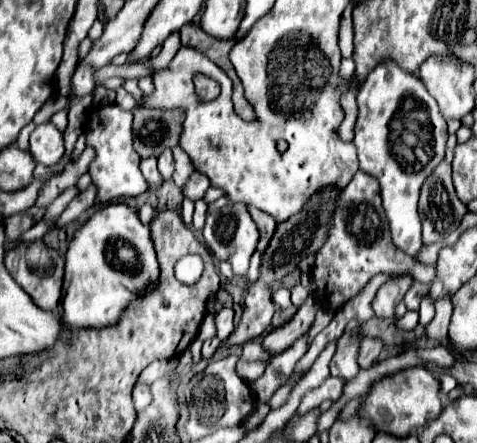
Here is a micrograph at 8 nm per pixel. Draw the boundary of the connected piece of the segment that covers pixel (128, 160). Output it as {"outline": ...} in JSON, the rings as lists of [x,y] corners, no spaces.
{"outline":[[[115,103],[91,107],[85,121],[87,145],[95,149],[95,159],[89,165],[91,183],[97,187],[97,203],[105,205],[119,197],[137,197],[145,191],[145,179],[139,171],[139,155],[133,147],[133,111],[125,111]]]}

